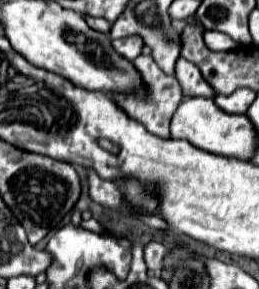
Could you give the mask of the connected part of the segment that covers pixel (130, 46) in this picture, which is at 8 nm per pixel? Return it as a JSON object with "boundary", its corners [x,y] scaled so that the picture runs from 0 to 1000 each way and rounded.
{"boundary":[[[486,125],[486,131],[456,131],[456,138],[432,138],[432,159],[448,180],[479,187],[479,201],[494,208],[517,208],[525,194],[548,187],[548,166],[556,166],[556,138],[541,125]]]}

